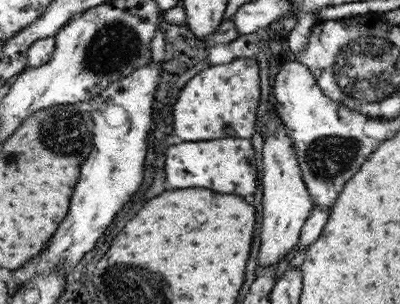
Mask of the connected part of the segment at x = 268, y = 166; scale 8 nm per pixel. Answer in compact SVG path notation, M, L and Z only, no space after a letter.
M275 121L265 129L265 145L263 147L263 229L261 229L261 249L257 265L265 268L275 268L285 255L295 247L300 239L301 229L307 223L308 217L315 211L311 194L304 181L304 175L297 158L295 142L292 141L290 131L283 121Z

